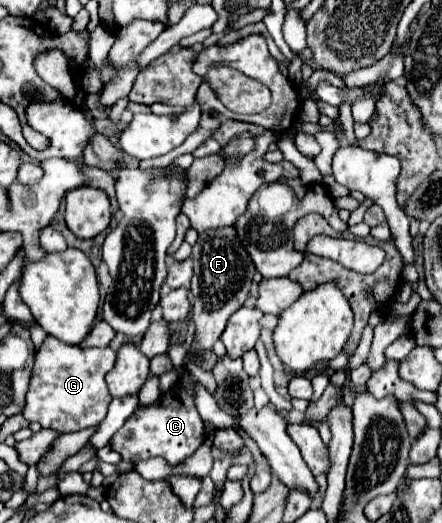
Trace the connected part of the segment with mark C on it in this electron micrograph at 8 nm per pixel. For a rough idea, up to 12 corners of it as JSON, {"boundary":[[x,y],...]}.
{"boundary":[[192,391],[140,407],[112,449],[176,465],[204,443]]}

